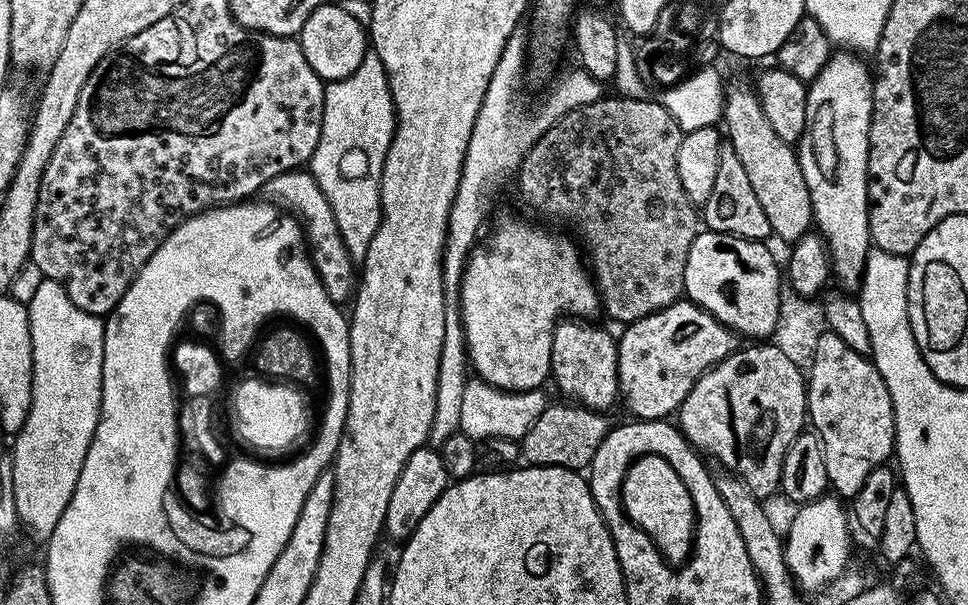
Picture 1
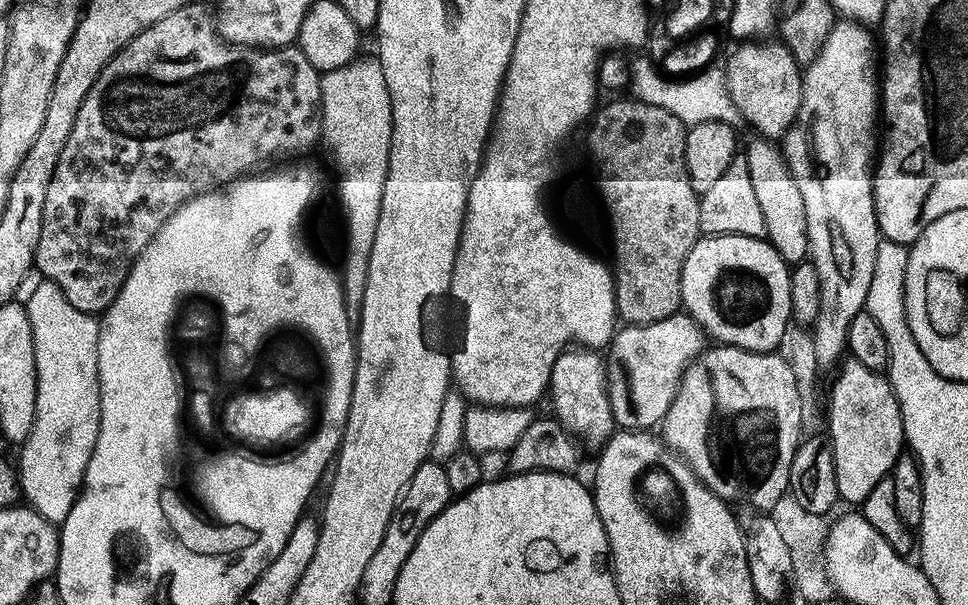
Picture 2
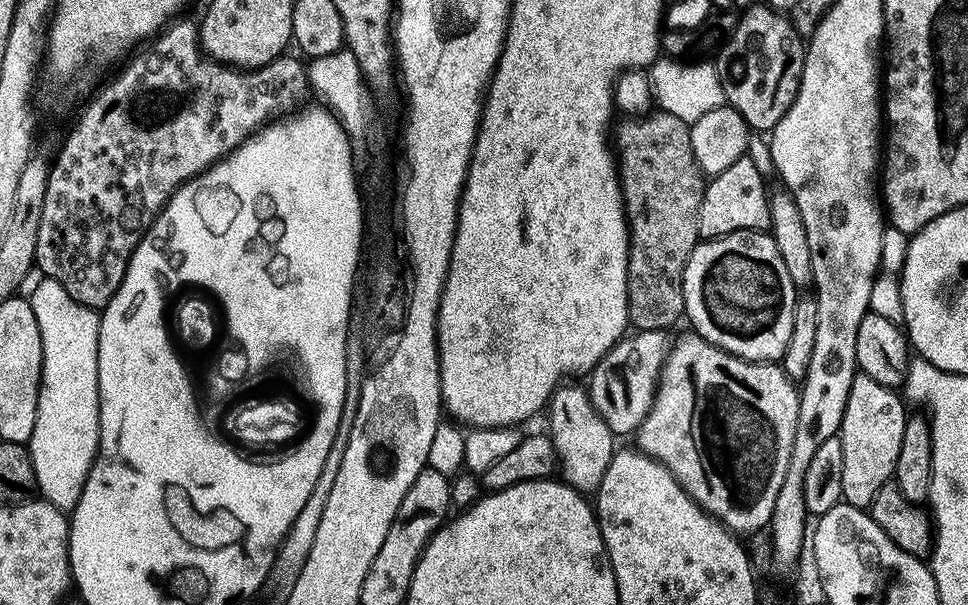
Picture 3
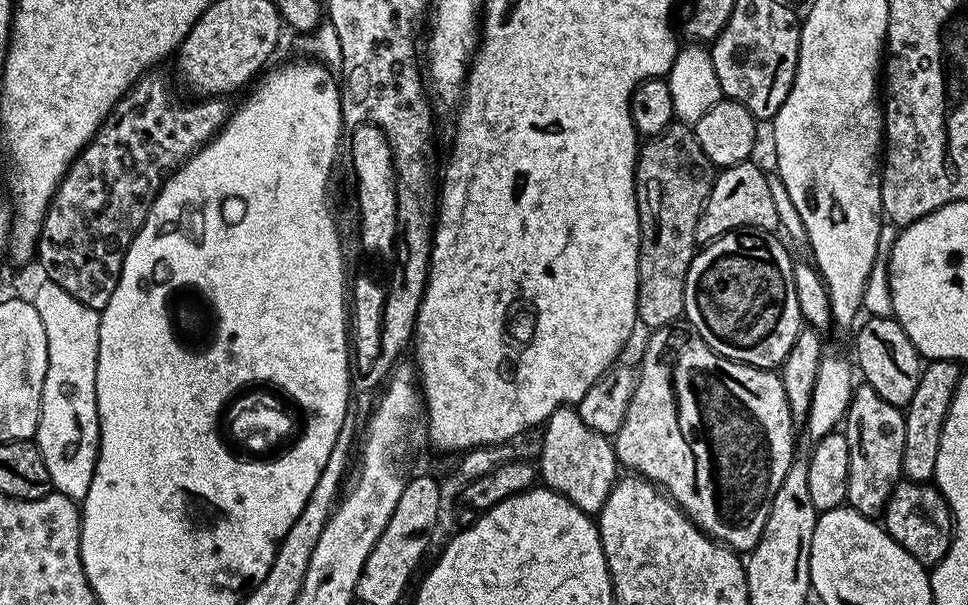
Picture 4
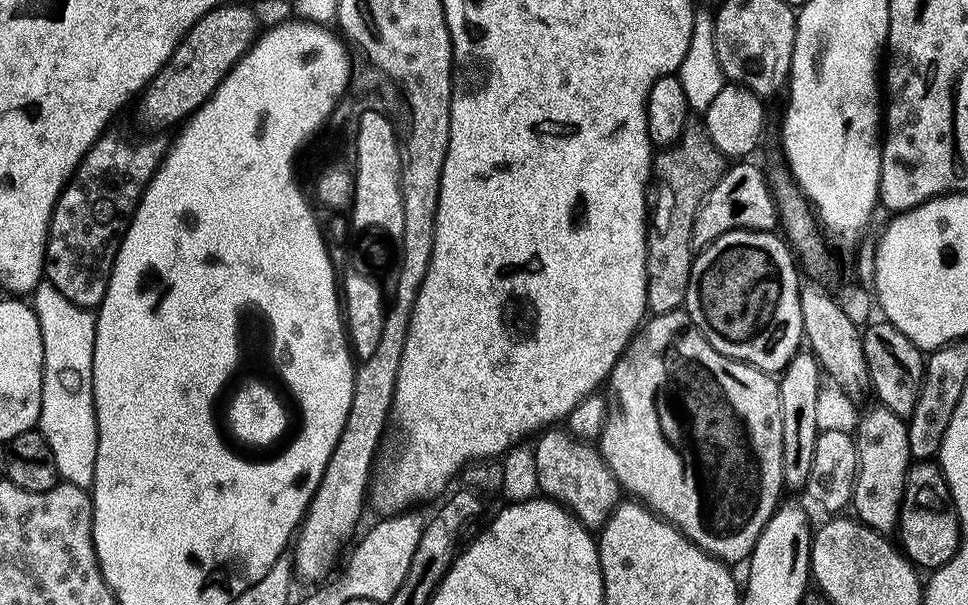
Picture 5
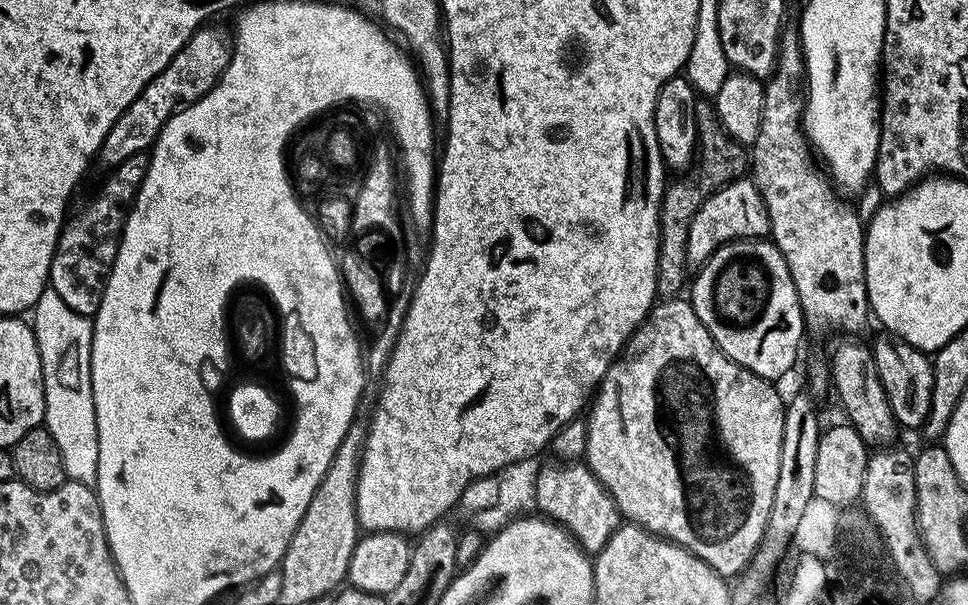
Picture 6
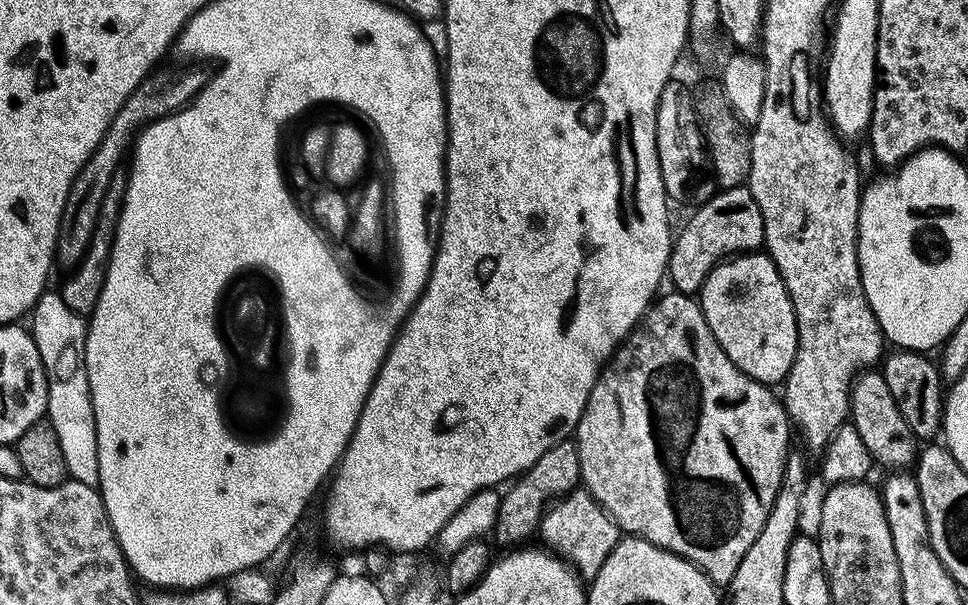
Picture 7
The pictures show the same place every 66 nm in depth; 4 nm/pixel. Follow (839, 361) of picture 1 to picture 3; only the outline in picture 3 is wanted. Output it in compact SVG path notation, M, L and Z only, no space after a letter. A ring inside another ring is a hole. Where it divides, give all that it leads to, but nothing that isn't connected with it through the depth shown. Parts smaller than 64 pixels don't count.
M863 374L853 378L838 433L842 442L843 503L855 508L871 509L874 494L878 494L878 490L882 490L882 486L893 479L906 421L903 403L905 401L899 391L879 385Z

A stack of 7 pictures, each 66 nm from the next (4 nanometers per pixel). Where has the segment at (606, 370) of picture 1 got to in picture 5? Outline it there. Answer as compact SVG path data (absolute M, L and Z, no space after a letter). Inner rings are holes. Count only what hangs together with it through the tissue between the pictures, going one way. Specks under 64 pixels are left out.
M548 430L534 444L537 458L537 482L545 497L563 504L589 530L599 530L608 523L622 496L622 487L614 478L599 447L576 439L568 430ZM545 435L545 436L544 436ZM544 436L544 437L543 437ZM620 496L620 497L619 497Z

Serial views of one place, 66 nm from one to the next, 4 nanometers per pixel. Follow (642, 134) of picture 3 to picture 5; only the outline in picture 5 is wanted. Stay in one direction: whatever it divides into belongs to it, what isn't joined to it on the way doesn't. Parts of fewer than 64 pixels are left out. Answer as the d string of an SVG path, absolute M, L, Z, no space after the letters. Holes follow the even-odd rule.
M685 127L684 135L676 141L674 150L659 153L658 167L654 172L656 201L650 204L650 227L646 232L647 311L652 314L674 312L683 305L692 273L692 231L696 215L726 171L726 157L716 149L707 132L703 127L692 127Z

